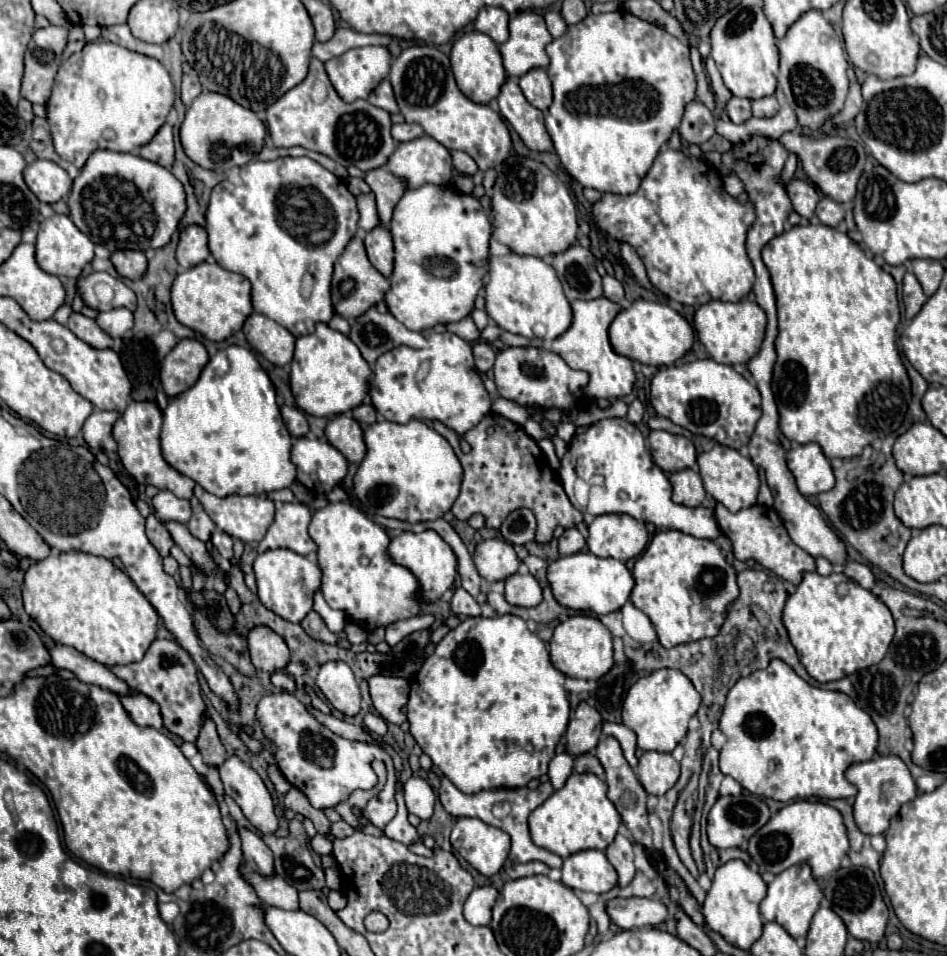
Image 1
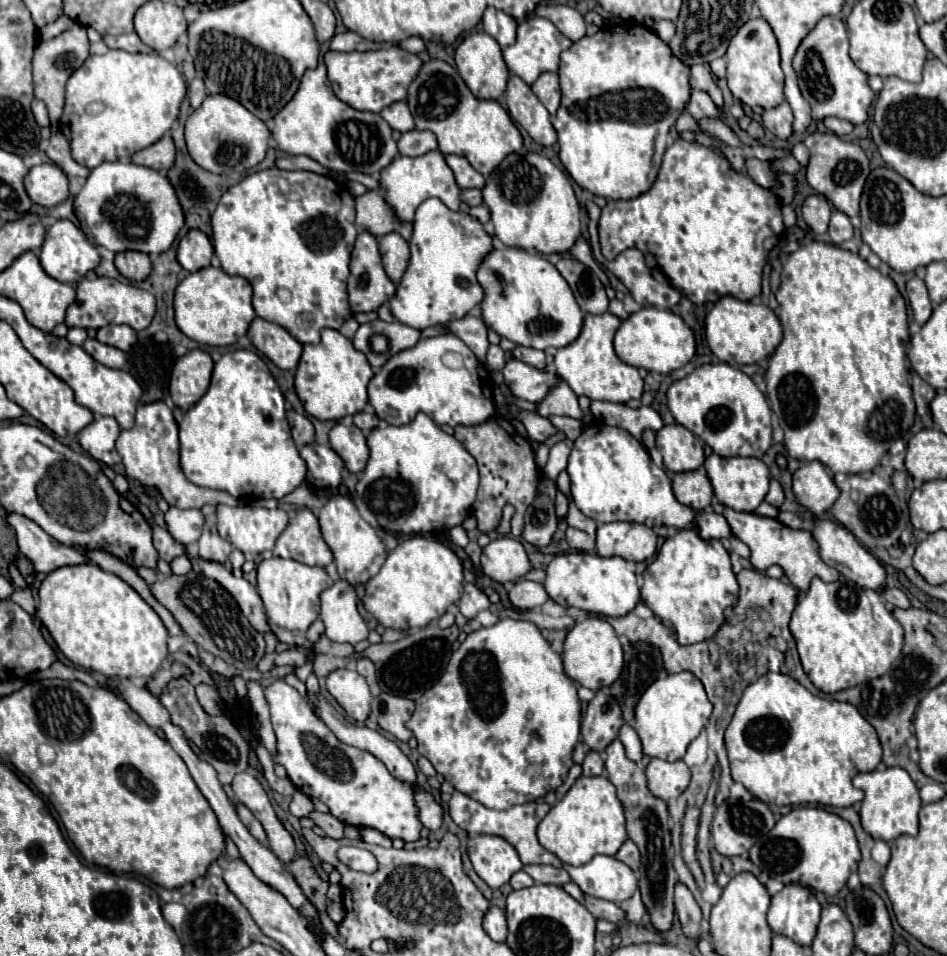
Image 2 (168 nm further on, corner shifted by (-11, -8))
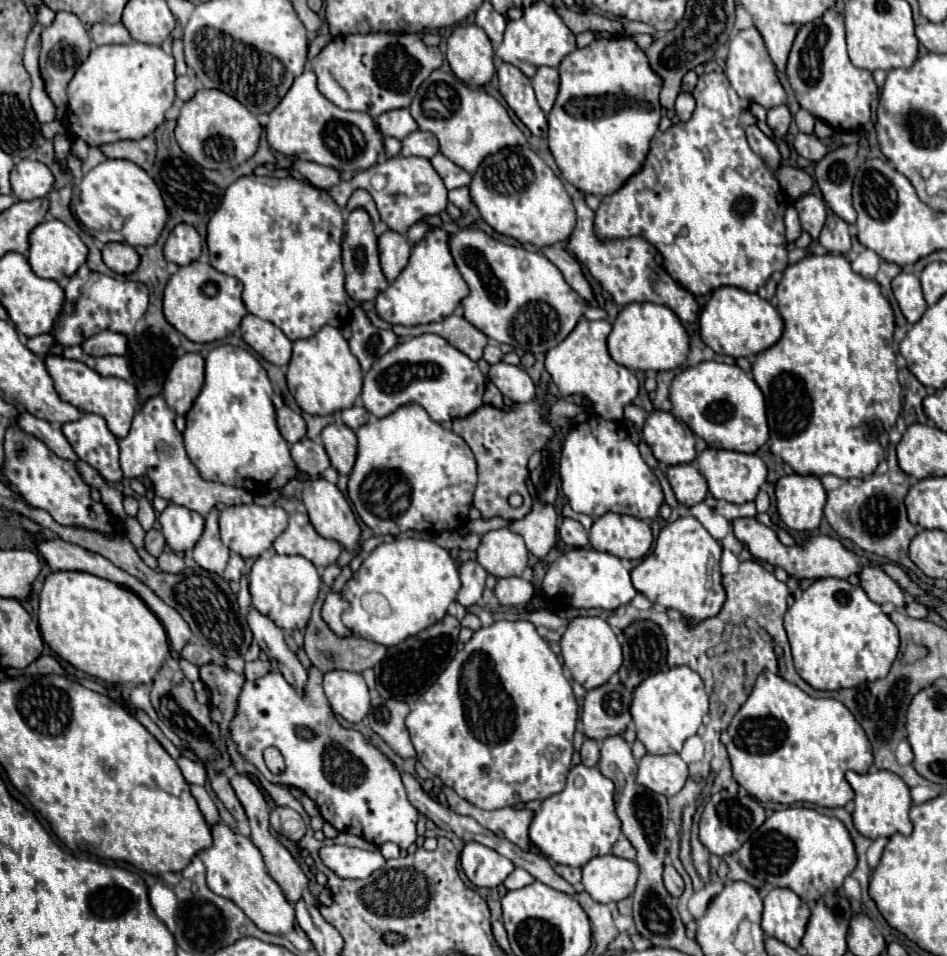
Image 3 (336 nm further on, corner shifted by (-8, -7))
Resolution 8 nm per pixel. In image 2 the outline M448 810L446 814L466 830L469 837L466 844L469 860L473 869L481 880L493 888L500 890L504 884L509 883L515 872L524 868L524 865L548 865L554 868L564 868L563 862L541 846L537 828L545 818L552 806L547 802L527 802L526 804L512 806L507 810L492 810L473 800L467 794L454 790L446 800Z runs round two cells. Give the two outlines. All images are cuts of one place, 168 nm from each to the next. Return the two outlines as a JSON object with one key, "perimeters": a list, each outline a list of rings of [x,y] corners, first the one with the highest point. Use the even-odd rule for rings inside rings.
{"perimeters":[[[[454,790],[452,795],[448,796],[446,802],[449,807],[446,814],[450,815],[457,826],[466,830],[469,836],[476,836],[476,834],[501,836],[517,850],[524,865],[548,865],[554,866],[554,868],[564,868],[563,862],[555,854],[545,850],[538,840],[537,828],[539,823],[552,808],[547,802],[527,802],[526,804],[512,806],[507,810],[492,810],[457,790]]],[[[476,834],[468,837],[466,846],[476,874],[493,890],[500,890],[515,872],[524,868],[517,850],[501,836]]]]}

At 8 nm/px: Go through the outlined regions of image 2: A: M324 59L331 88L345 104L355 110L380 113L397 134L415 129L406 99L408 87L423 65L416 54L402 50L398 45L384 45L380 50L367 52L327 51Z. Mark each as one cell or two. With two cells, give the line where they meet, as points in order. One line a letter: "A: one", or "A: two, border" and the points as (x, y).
A: two, border (405, 101), (393, 101), (379, 112)

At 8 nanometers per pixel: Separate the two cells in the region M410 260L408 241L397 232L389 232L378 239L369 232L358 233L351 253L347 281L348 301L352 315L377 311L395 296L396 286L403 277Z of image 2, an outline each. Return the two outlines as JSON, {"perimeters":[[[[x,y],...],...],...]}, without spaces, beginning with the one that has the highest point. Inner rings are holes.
{"perimeters":[[[[369,232],[358,233],[351,253],[350,275],[347,281],[348,301],[352,315],[377,311],[395,296],[396,286],[387,277],[378,249],[378,239]]],[[[389,232],[378,238],[378,249],[387,277],[397,286],[410,260],[408,241],[397,232]]]]}

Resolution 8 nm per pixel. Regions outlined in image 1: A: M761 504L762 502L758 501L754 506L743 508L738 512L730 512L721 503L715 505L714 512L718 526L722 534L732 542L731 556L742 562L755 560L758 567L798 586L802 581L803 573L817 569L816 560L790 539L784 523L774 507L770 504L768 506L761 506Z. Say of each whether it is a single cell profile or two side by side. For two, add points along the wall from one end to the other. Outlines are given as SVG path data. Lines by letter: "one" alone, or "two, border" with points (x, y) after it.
A: one

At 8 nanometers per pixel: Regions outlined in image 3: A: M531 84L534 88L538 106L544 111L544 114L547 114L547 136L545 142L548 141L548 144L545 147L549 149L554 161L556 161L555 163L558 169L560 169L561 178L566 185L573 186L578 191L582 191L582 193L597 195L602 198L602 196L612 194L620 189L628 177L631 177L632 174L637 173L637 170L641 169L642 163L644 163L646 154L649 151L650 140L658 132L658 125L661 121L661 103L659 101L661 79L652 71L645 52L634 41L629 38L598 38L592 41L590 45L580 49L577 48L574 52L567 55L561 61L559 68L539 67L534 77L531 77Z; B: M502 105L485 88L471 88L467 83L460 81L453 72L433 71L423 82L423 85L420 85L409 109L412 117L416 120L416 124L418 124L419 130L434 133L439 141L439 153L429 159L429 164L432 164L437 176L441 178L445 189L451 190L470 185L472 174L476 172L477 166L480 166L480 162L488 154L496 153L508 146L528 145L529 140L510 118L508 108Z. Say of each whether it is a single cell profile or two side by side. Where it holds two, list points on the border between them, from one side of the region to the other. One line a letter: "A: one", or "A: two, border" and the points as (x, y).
A: two, border (558, 68), (559, 83), (557, 95), (547, 114)
B: two, border (439, 153), (441, 152), (471, 174)

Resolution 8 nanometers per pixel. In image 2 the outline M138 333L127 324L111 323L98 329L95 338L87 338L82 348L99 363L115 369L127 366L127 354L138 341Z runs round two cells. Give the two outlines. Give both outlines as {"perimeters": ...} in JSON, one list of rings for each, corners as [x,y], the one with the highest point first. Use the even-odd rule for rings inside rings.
{"perimeters":[[[[111,323],[98,329],[96,337],[99,342],[119,348],[122,352],[130,353],[138,341],[138,333],[127,324]]],[[[97,337],[87,338],[82,348],[104,366],[115,369],[124,369],[127,366],[127,353],[114,346],[99,342]]]]}

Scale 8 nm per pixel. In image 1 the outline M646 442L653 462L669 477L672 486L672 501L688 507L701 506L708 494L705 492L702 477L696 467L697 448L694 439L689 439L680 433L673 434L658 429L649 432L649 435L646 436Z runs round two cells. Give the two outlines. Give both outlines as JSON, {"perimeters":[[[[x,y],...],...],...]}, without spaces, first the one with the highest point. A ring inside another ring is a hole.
{"perimeters":[[[[651,430],[646,436],[649,452],[653,462],[665,474],[678,472],[697,465],[697,452],[694,439],[687,436],[665,432],[664,430]]],[[[696,466],[672,472],[668,477],[674,503],[688,507],[701,506],[708,494],[705,492],[702,477]]]]}

